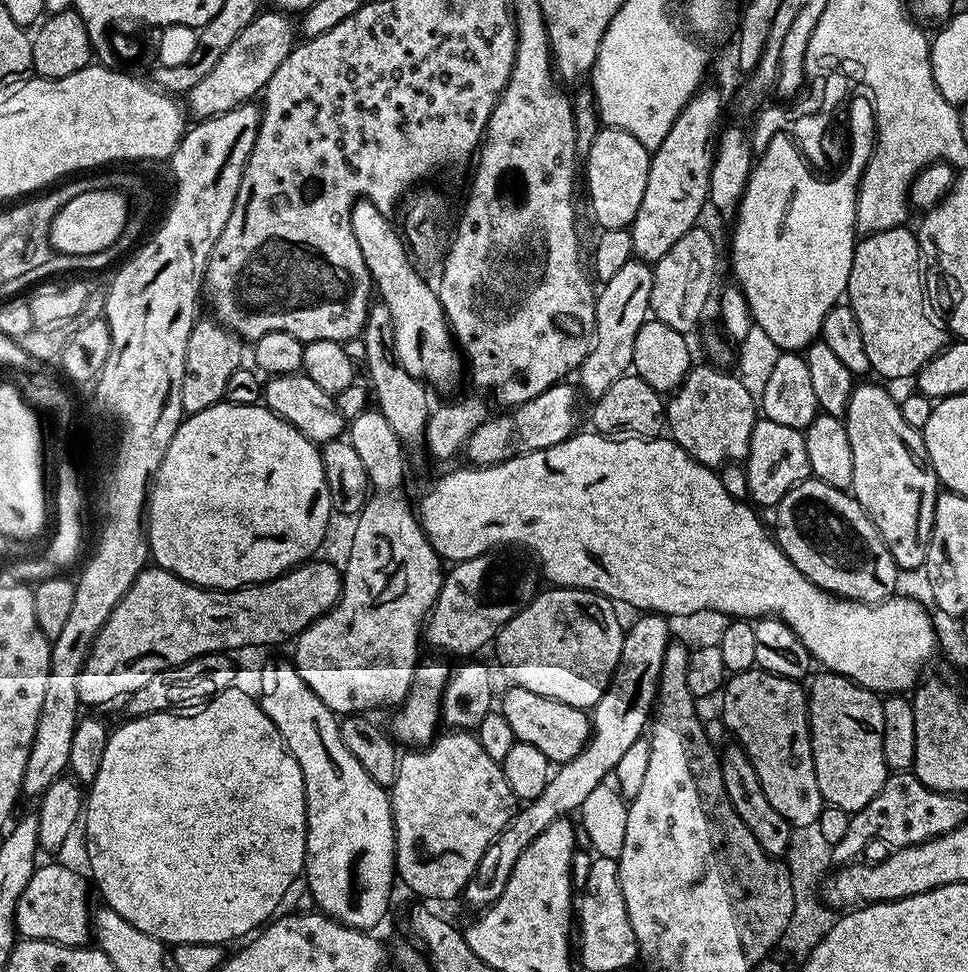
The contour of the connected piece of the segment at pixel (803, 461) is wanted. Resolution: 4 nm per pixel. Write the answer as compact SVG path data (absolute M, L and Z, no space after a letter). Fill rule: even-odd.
M763 418L757 419L754 430L750 434L748 459L743 461L742 465L751 503L761 509L775 509L791 488L812 476L810 458L806 455L804 432L799 428L781 426L779 422L770 422Z

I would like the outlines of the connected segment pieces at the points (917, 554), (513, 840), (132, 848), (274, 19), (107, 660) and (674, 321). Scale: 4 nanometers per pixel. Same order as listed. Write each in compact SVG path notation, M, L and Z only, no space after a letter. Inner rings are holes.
M860 382L853 387L848 408L842 417L846 434L850 438L850 454L854 454L854 478L850 492L863 506L864 513L874 522L878 534L886 542L894 558L897 569L923 568L934 526L938 495L936 471L928 463L921 429L910 427L906 418L902 418L897 397L892 397L883 388L883 383L864 383L868 382Z
M640 614L637 620L627 625L622 642L622 654L618 654L618 666L598 702L590 709L591 736L583 750L570 761L559 765L549 775L546 790L538 794L538 798L527 801L512 817L511 822L490 842L486 854L482 854L482 862L478 862L478 870L466 882L462 900L473 904L476 910L483 910L502 898L502 890L506 890L506 882L510 882L510 874L518 858L550 826L550 822L565 819L575 813L589 797L594 788L605 783L615 773L618 762L634 742L645 735L656 707L656 692L660 688L662 674L662 658L666 658L666 646L670 642L668 636L669 621L659 614Z
M233 686L233 687L230 687L230 688L228 688L228 689L227 689L227 690L226 690L226 691L224 691L224 692L219 692L219 694L217 694L217 696L214 696L214 697L212 697L212 699L211 699L211 700L209 700L209 701L207 701L207 703L205 703L205 704L204 704L204 705L203 705L203 707L201 707L201 708L200 708L200 709L199 709L199 710L196 710L196 711L193 711L193 712L196 712L196 713L194 713L194 714L193 714L193 716L180 716L180 715L184 715L184 714L177 714L177 713L176 713L176 712L175 712L175 711L172 711L172 710L169 710L169 711L167 711L167 712L151 712L151 714L150 714L150 715L149 715L149 716L134 716L134 717L131 717L131 718L128 718L128 719L125 719L125 721L126 721L126 722L125 722L125 724L124 724L124 725L122 725L122 726L121 726L121 728L115 728L115 727L113 727L113 728L112 728L112 729L111 729L111 732L110 732L110 735L109 735L109 738L108 738L108 741L107 741L107 742L106 742L106 754L102 754L102 766L98 766L98 774L97 774L97 775L96 775L96 777L95 777L95 778L94 778L94 782L93 782L93 783L92 783L92 785L91 785L91 786L90 786L90 787L89 787L89 788L88 788L88 789L87 789L87 792L86 792L86 811L85 811L85 812L84 812L84 813L83 813L83 816L82 816L82 828L85 828L85 830L86 830L86 831L88 831L88 840L89 840L89 842L90 842L90 843L92 843L92 853L90 853L90 854L89 854L89 856L88 856L88 860L89 860L89 862L90 862L90 863L92 863L92 876L93 876L93 877L92 877L92 876L91 876L91 879L92 879L92 880L93 880L93 881L94 881L94 888L95 888L95 891L96 891L96 888L97 888L97 890L98 890L98 891L100 891L100 896L101 896L101 898L102 898L102 899L104 899L104 900L101 900L101 901L103 901L103 903L104 903L104 904L105 904L105 905L107 905L107 907L109 907L109 908L113 908L113 909L114 909L114 911L116 911L116 912L117 912L117 913L118 913L118 914L122 914L122 918L126 918L126 922L130 922L130 926L138 926L138 930L139 930L139 931L140 931L140 932L141 932L141 933L142 933L142 934L150 934L150 935L151 935L151 936L152 936L152 937L154 937L154 939L155 939L155 940L159 940L159 941L160 941L160 943L161 943L161 944L163 944L163 945L165 945L165 946L175 946L175 945L177 945L177 944L185 944L185 943L186 943L186 942L210 942L210 943L211 943L211 944L219 944L219 945L221 945L221 946L224 946L224 945L227 945L227 943L226 943L226 942L227 942L227 940L236 940L236 939L238 939L238 938L239 938L239 936L244 936L244 935L245 935L245 936L244 936L244 937L247 937L247 936L248 936L248 935L249 935L249 934L252 934L252 933L255 933L255 932L256 932L256 931L257 931L257 929L259 929L259 928L260 928L260 927L261 927L261 926L264 926L264 925L267 925L267 924L268 924L268 923L269 923L269 921L271 921L271 920L272 920L272 919L273 919L273 917L275 917L275 916L276 916L276 915L277 915L277 912L278 912L278 909L276 909L276 907L278 907L278 906L279 906L279 904L280 904L280 903L282 903L282 902L283 902L283 900L284 900L284 895L286 895L286 894L287 894L287 892L288 892L288 891L290 891L290 890L291 890L291 888L292 888L292 883L294 883L294 882L295 882L295 880L296 880L296 879L298 879L298 878L299 878L299 879L301 879L301 876L302 876L302 873L303 873L303 870L304 870L304 855L305 855L305 854L306 854L306 834L307 834L307 833L308 833L308 819L307 819L307 818L306 818L306 802L305 802L305 801L304 801L304 779L303 779L303 778L302 778L302 770L301 770L301 769L300 769L300 763L299 763L299 762L297 762L297 760L296 760L296 759L294 759L294 757L293 757L293 756L292 756L292 755L291 755L291 754L290 754L290 753L289 753L289 752L288 752L288 750L287 750L287 748L285 748L285 746L284 746L284 739L283 739L283 738L281 738L281 737L280 737L280 732L279 732L279 731L278 731L278 730L277 730L277 728L276 728L276 727L275 727L275 726L274 726L274 722L270 722L270 718L269 718L269 717L268 717L268 715L267 715L267 714L265 714L265 712L264 712L264 711L263 711L263 710L262 710L262 709L261 709L261 708L260 708L260 701L259 701L259 699L257 699L257 697L256 697L256 696L255 696L255 695L253 695L253 696L251 696L251 694L250 694L250 693L248 693L248 692L243 692L243 690L242 690L242 689L240 689L240 686Z
M279 10L261 11L230 42L230 50L218 58L218 66L198 82L186 94L186 108L189 113L192 112L200 120L209 120L212 116L217 116L223 112L229 112L242 104L249 103L253 98L259 97L270 78L274 78L274 70L286 62L286 58L291 54L292 49L298 43L298 28L291 15L285 14ZM256 96L256 97L252 97Z
M313 558L264 584L250 584L246 588L231 590L199 588L196 584L179 580L165 568L145 567L92 643L82 674L78 674L78 698L81 705L108 704L119 696L127 698L146 686L154 674L167 668L177 668L179 664L211 652L227 653L232 650L228 648L260 648L263 644L280 644L283 640L296 638L315 620L328 614L340 600L343 590L341 569L320 559Z
M703 226L690 229L652 268L650 286L650 312L658 322L691 334L696 323L704 316L704 307L712 296L712 287L716 284L716 240Z

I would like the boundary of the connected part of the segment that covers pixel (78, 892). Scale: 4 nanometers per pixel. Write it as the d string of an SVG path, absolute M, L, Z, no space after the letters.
M41 863L18 898L17 933L26 940L53 940L55 944L71 948L87 945L92 930L92 912L88 908L90 884L85 880L64 864Z

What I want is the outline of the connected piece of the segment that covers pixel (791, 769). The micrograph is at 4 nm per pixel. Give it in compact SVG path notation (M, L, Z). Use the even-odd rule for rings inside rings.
M753 670L737 672L727 677L722 689L725 696L722 724L733 732L740 747L746 750L754 770L758 774L758 782L762 782L762 790L766 798L770 798L770 806L786 818L793 829L811 829L826 807L824 795L818 790L818 778L814 770L812 757L812 732L808 729L808 698L805 689L790 678L775 676L769 672Z

